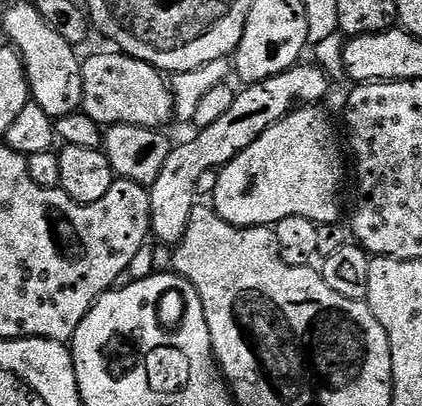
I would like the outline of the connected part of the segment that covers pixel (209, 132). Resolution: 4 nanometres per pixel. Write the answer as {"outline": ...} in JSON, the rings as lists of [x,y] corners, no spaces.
{"outline":[[[299,64],[290,70],[269,78],[263,82],[251,82],[239,89],[232,100],[232,108],[216,120],[216,124],[208,124],[208,128],[198,130],[195,138],[182,142],[171,149],[168,160],[164,160],[164,168],[160,168],[160,176],[148,187],[150,192],[150,233],[159,238],[167,248],[177,246],[184,236],[188,220],[196,205],[196,180],[204,176],[204,172],[218,170],[226,166],[248,144],[252,144],[272,124],[286,117],[298,104],[318,104],[330,90],[330,82],[326,74],[318,66]]]}

